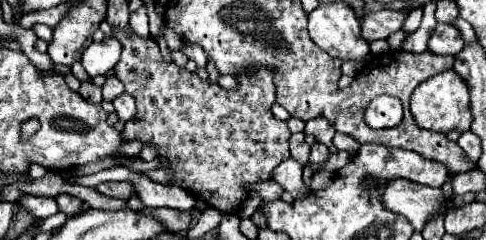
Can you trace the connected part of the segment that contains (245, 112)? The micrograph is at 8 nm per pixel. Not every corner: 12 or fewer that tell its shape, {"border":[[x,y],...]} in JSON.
{"border":[[113,31],[137,115],[173,185],[237,213],[271,179],[291,131],[271,71],[235,91]]}

